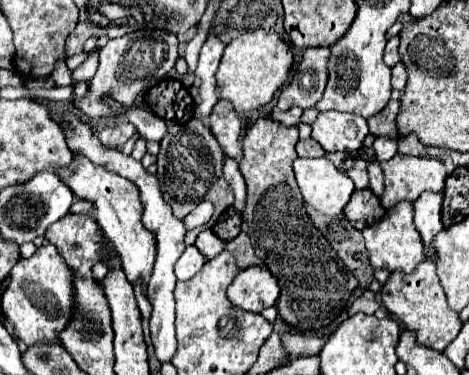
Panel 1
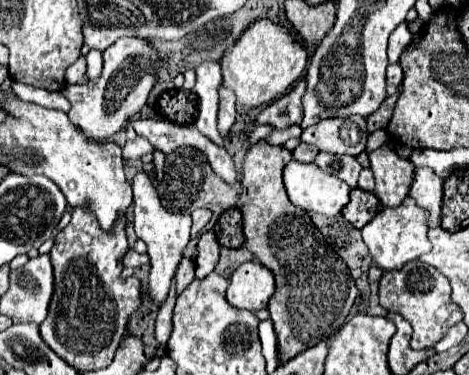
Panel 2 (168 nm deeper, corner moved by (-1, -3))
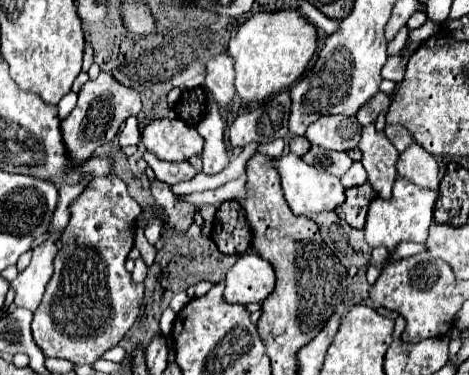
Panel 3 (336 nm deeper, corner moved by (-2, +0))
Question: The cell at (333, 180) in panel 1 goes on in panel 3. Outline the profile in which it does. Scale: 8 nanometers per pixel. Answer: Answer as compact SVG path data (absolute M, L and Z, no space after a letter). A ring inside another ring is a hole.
M286 153L282 157L276 159L276 169L280 173L280 183L282 183L282 191L284 191L284 199L288 203L288 207L294 211L294 215L312 215L312 213L320 213L320 211L334 211L340 203L344 203L344 187L340 183L338 177L320 171L312 165L306 165L298 155L294 153Z

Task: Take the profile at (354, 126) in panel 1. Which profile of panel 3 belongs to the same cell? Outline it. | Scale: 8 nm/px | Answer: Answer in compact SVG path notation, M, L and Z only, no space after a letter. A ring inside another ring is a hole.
M324 115L308 127L306 139L312 145L320 145L324 149L348 151L358 145L360 129L362 125L356 121L356 117Z

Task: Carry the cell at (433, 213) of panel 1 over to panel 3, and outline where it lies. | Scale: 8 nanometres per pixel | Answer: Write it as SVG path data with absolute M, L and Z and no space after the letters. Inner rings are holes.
M412 143L406 151L400 153L400 157L396 161L396 171L400 177L406 177L426 189L436 191L440 185L438 163L436 163L434 155L430 155L418 143Z

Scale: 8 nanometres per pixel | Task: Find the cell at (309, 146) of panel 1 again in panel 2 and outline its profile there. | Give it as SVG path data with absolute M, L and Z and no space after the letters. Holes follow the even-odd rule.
M301 142L301 144L299 144L295 150L293 150L293 158L295 158L297 162L313 162L317 154L319 154L317 146L303 144L303 142Z

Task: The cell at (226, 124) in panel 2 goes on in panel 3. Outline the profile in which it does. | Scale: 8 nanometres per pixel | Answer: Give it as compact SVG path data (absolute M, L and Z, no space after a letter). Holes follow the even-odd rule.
M228 53L214 55L206 63L206 87L214 99L226 107L236 95L234 89L234 59Z

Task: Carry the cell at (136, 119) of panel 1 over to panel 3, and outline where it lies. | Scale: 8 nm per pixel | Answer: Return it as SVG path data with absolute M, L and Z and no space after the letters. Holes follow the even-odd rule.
M158 119L144 127L142 141L150 153L164 161L184 161L200 155L202 137L180 119Z

